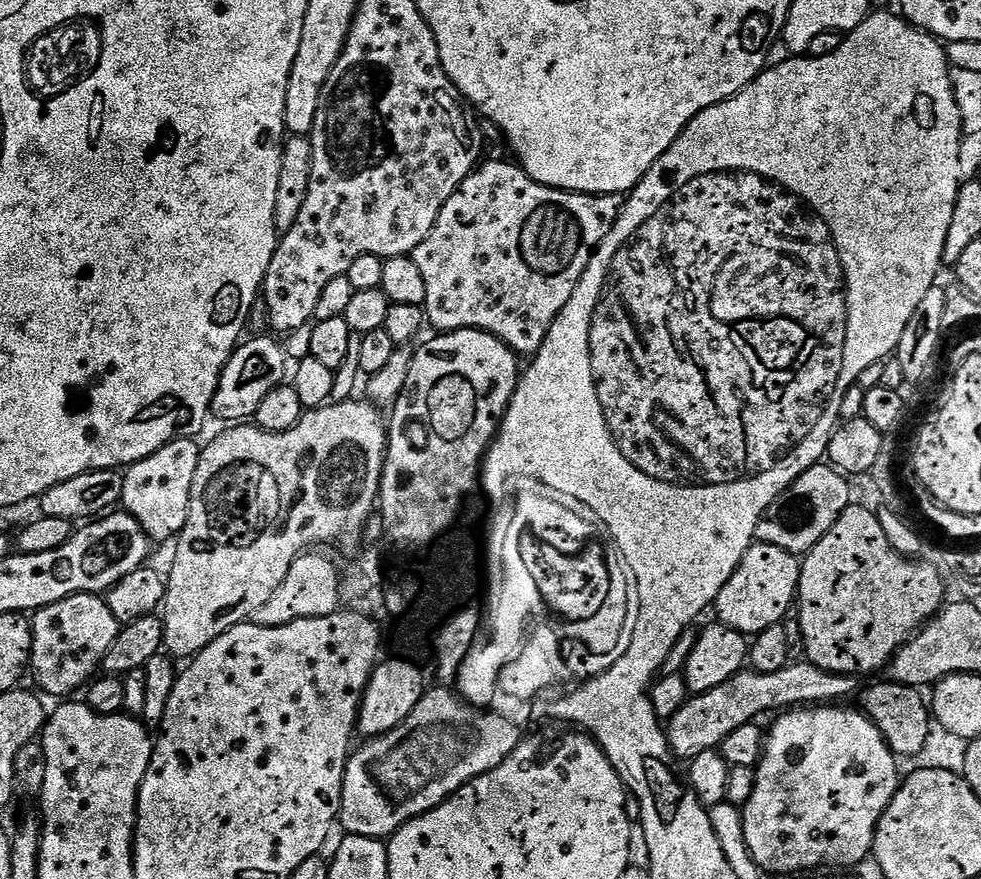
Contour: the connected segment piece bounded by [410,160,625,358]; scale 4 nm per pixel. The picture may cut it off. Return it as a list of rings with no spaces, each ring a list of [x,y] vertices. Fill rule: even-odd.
[[[492,160],[489,164],[481,163],[476,171],[471,172],[462,182],[459,190],[446,202],[446,206],[442,206],[434,230],[430,230],[428,237],[410,255],[415,260],[418,270],[422,270],[422,278],[426,278],[426,298],[422,307],[426,313],[427,323],[431,327],[433,324],[437,333],[457,332],[463,328],[479,328],[481,332],[489,332],[490,335],[498,337],[503,344],[507,344],[521,357],[531,358],[536,355],[542,342],[550,334],[550,326],[554,326],[566,302],[570,302],[570,294],[574,294],[582,274],[587,272],[593,263],[592,251],[600,243],[608,240],[614,222],[620,217],[620,209],[624,207],[625,197],[620,194],[602,196],[586,192],[563,192],[561,188],[548,188],[545,184],[538,184],[530,179],[519,163],[511,163],[507,164],[504,160]]]

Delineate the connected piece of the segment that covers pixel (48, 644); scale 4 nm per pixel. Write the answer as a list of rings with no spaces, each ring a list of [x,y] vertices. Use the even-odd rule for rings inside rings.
[[[91,592],[62,598],[62,602],[54,602],[40,609],[31,617],[31,622],[30,676],[32,672],[36,679],[35,687],[41,693],[64,696],[60,698],[71,697],[68,695],[78,691],[80,687],[81,691],[101,671],[106,654],[122,627],[114,614],[110,614],[107,599]]]

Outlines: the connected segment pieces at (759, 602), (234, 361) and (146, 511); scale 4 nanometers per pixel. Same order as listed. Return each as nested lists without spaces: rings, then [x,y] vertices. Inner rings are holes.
[[[759,542],[746,550],[730,582],[718,594],[714,605],[719,623],[745,634],[755,634],[781,623],[788,611],[793,611],[800,590],[801,561],[778,546]]]
[[[256,336],[253,340],[245,339],[233,352],[232,357],[226,362],[226,366],[220,375],[218,390],[212,399],[211,415],[224,422],[248,422],[253,419],[262,406],[266,394],[270,390],[280,387],[285,383],[284,371],[290,365],[289,357],[283,343],[271,340],[268,336]]]
[[[192,438],[171,440],[162,446],[162,450],[150,454],[150,458],[142,458],[123,473],[124,485],[120,495],[123,511],[136,519],[138,526],[142,526],[148,539],[153,542],[175,541],[186,526],[194,470],[198,470],[200,461],[201,445],[196,442]]]

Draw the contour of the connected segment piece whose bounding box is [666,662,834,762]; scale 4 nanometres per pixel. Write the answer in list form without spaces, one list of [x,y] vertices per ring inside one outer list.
[[[790,662],[777,672],[741,670],[722,686],[714,686],[714,690],[701,692],[684,701],[684,705],[667,721],[668,745],[677,757],[691,762],[706,750],[719,749],[726,734],[738,730],[738,726],[753,723],[760,718],[756,716],[771,708],[792,710],[797,706],[827,705],[831,701],[828,699],[832,696],[832,680],[834,681],[833,673],[807,662]]]

